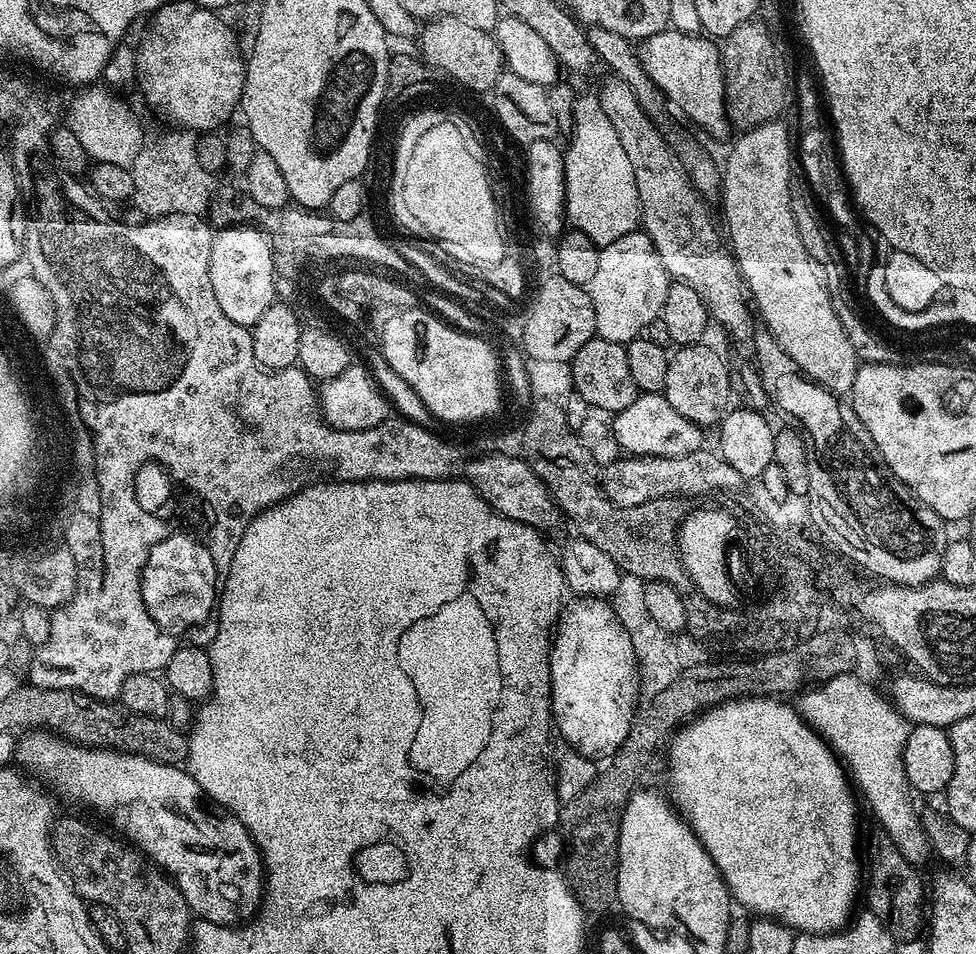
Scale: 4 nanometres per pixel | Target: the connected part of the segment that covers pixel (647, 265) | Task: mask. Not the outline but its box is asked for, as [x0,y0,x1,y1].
[586,230,670,345]

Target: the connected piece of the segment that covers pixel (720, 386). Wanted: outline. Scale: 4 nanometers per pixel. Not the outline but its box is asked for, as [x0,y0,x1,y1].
[663,343,734,426]

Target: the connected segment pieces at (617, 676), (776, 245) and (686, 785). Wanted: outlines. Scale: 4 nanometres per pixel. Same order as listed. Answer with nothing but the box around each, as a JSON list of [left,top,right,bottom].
[[550,598,637,758],[722,120,858,394],[670,695,862,936]]

